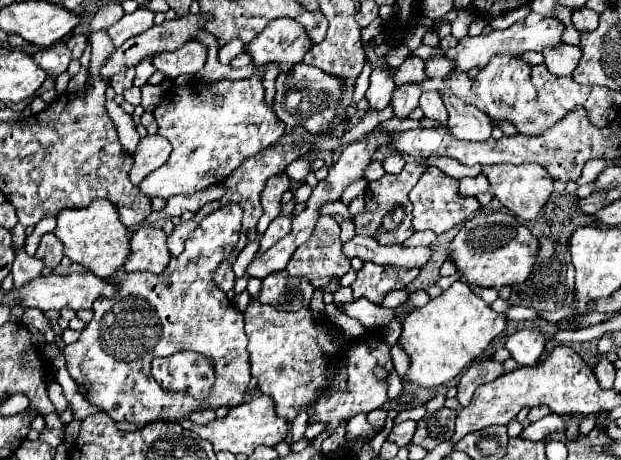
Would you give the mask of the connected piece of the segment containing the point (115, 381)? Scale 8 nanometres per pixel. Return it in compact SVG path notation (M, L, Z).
M238 204L222 208L210 216L206 216L200 226L188 236L186 248L180 256L170 258L168 268L160 276L152 276L148 272L116 272L112 276L114 282L120 284L120 292L112 300L96 300L94 304L94 318L82 330L78 342L68 344L64 348L66 368L74 382L82 388L84 398L106 412L116 422L130 422L130 424L150 424L154 420L186 420L192 412L202 408L202 402L192 400L192 396L164 392L150 374L150 362L158 356L172 356L182 350L196 350L204 356L212 356L214 364L218 364L218 378L216 388L212 388L214 398L208 402L212 410L226 406L238 406L244 402L246 388L250 384L250 362L246 352L246 332L244 332L244 314L232 304L232 300L220 292L214 284L214 274L218 266L228 258L232 248L238 242L242 210Z

